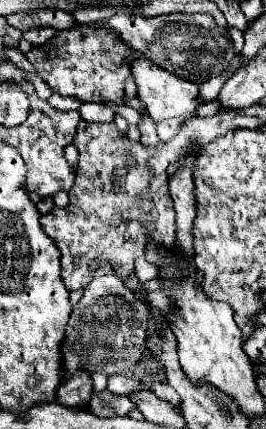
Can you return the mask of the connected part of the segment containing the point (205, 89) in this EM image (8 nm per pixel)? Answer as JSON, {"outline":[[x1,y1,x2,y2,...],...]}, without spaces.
{"outline":[[236,55,231,61,230,66,220,75,212,77,200,85,200,104,206,104,217,98,224,83,239,68,241,56]]}

